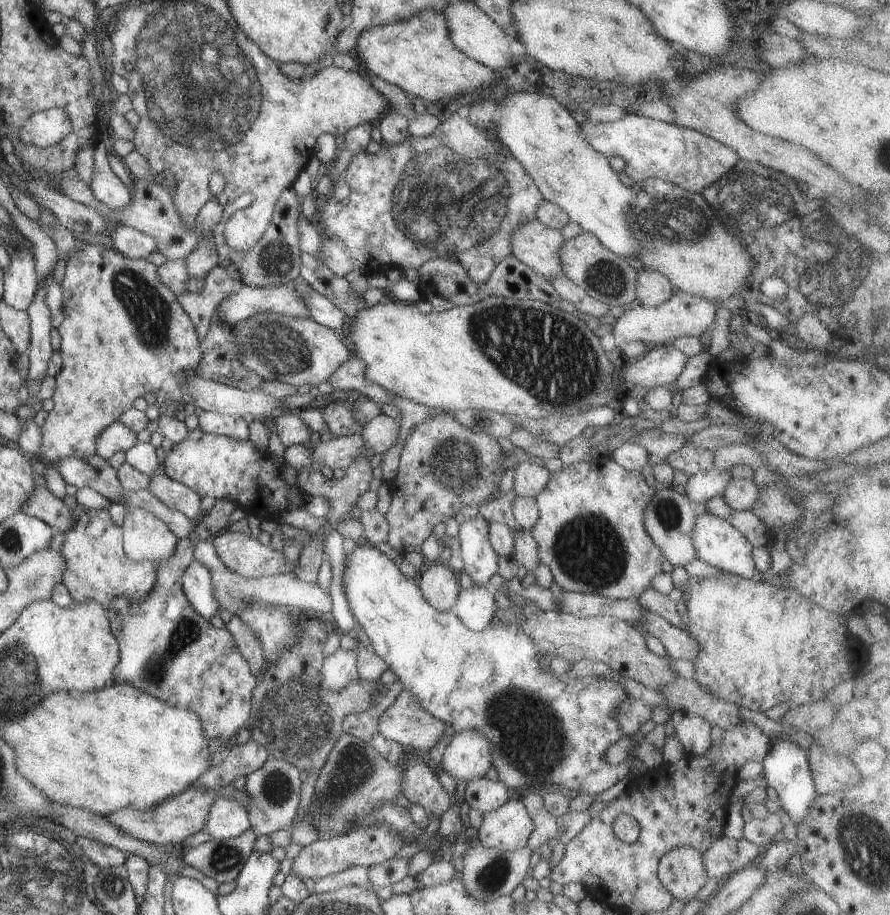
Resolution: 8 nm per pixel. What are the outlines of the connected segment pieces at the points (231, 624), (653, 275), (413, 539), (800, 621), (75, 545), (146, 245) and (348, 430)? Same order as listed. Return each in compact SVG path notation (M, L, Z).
M233 615L224 628L233 636L239 654L249 666L249 672L253 674L253 678L257 678L261 674L261 668L265 668L259 640L255 638L255 634L251 634L249 628L243 626L237 615Z
M652 269L637 271L636 303L652 308L663 304L671 296L672 287L669 280Z
M434 409L434 413L435 416L428 416L424 422L413 424L401 447L396 476L386 482L391 496L389 510L383 514L389 528L386 543L398 552L417 550L421 542L431 535L436 524L445 524L461 507L479 507L500 496L499 482L505 472L505 452L501 451L497 438L482 432L474 433L446 411Z
M723 573L715 576L715 578L702 580L691 577L685 586L681 586L680 591L683 593L682 598L685 598L685 608L687 608L687 628L685 631L691 634L692 638L695 638L697 644L699 644L699 654L695 656L695 660L692 660L695 673L691 679L700 684L701 688L706 692L711 692L715 698L721 698L725 702L733 702L733 704L747 708L751 712L763 713L784 701L792 705L814 704L820 701L820 698L823 698L824 695L827 696L827 693L830 693L840 682L853 678L853 674L858 672L860 666L867 661L867 647L849 633L849 630L846 628L845 615L813 605L809 599L803 598L795 590L777 588L767 584L767 582L761 582L758 578L745 579Z
M73 508L73 526L65 532L60 554L65 556L61 583L67 588L72 602L91 600L107 609L113 598L129 598L141 602L155 586L156 570L149 561L129 561L123 551L123 530L110 518L108 510Z
M116 224L108 231L113 242L112 249L129 259L146 259L153 252L157 252L155 240L147 234L141 234L133 228Z
M331 402L331 404L327 404L322 409L321 415L332 436L360 434L361 428L364 426L363 422L359 422L353 416L353 410L346 402Z

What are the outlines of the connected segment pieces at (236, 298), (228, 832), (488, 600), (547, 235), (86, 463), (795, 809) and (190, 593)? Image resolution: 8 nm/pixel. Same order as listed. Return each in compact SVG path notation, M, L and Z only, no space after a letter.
M241 285L241 288L219 302L214 312L217 312L220 323L234 326L238 322L263 312L273 312L289 318L311 318L309 310L303 304L303 292L295 292L286 285L276 287L251 287Z
M215 798L203 831L216 840L233 839L249 828L246 808L231 798Z
M475 585L460 590L451 612L469 630L484 630L494 618L493 612L497 609L491 593L490 588Z
M529 220L513 232L510 255L548 279L562 273L559 250L563 242L559 231L544 226L539 220Z
M98 455L89 456L85 460L67 456L53 467L66 484L77 489L95 490L110 503L121 504L125 511L129 508L123 504L123 488L117 476L114 476L115 471Z
M783 738L783 740L774 740L771 743L767 755L762 761L762 776L767 781L767 786L773 788L777 793L776 800L781 808L787 812L787 818L796 825L803 822L803 818L809 812L811 802L815 800L815 784L811 777L808 766L808 757L801 746L797 746L793 740Z
M192 560L181 574L181 587L189 606L201 618L209 621L216 612L220 612L219 600L213 596L211 574L203 564Z

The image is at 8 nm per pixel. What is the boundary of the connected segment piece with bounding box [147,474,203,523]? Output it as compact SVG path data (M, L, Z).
M166 475L152 476L147 491L166 508L183 514L192 523L203 514L200 509L200 497L187 486L171 480Z

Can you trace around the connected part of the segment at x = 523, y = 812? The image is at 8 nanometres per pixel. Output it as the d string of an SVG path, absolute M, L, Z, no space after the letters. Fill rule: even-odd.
M509 800L482 816L477 839L486 848L511 851L526 846L533 822L521 800Z

